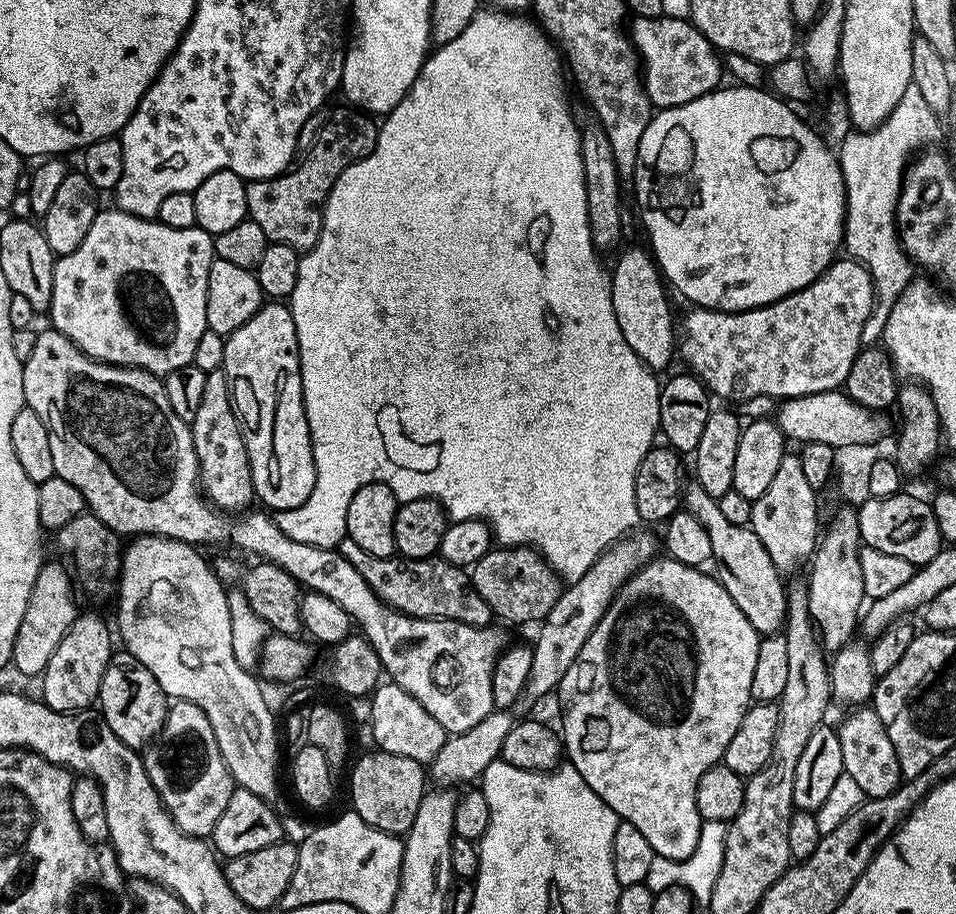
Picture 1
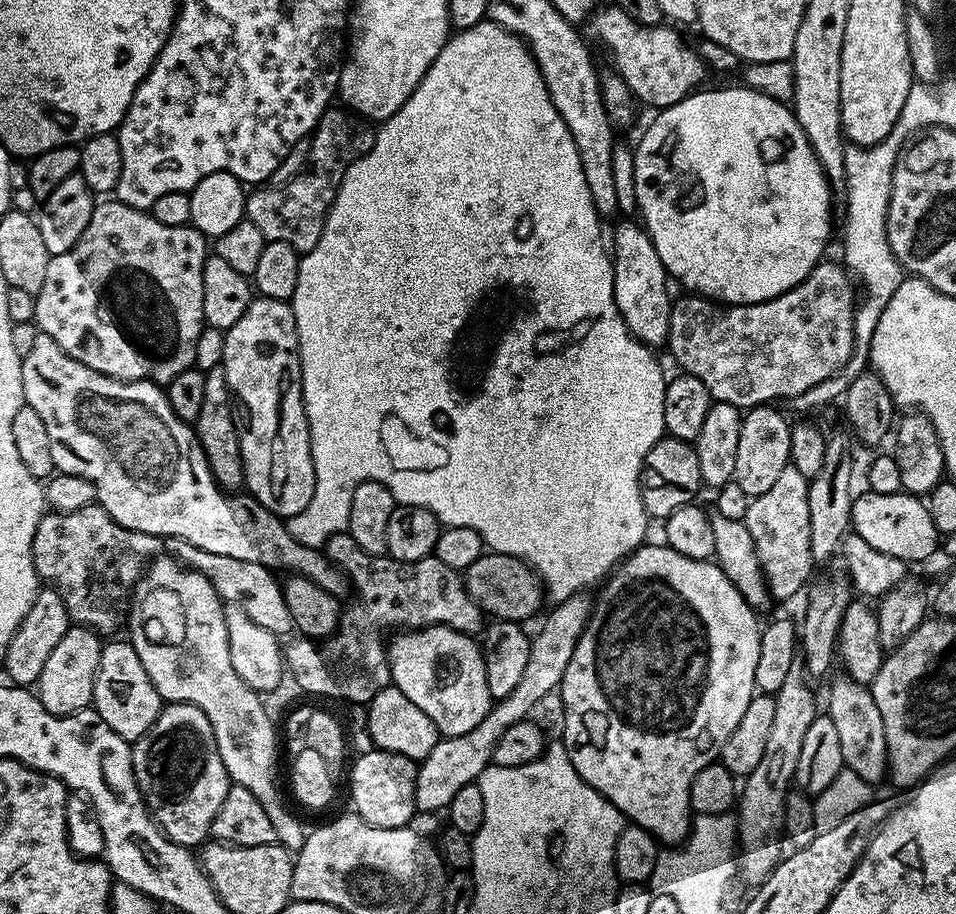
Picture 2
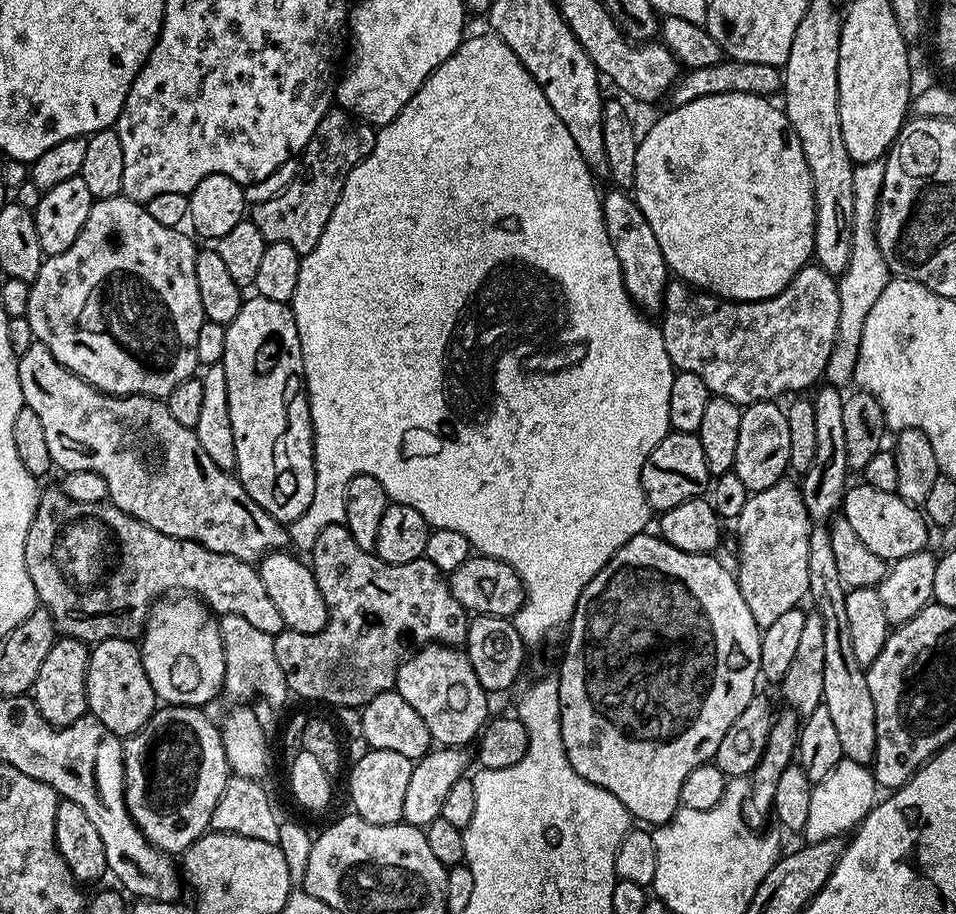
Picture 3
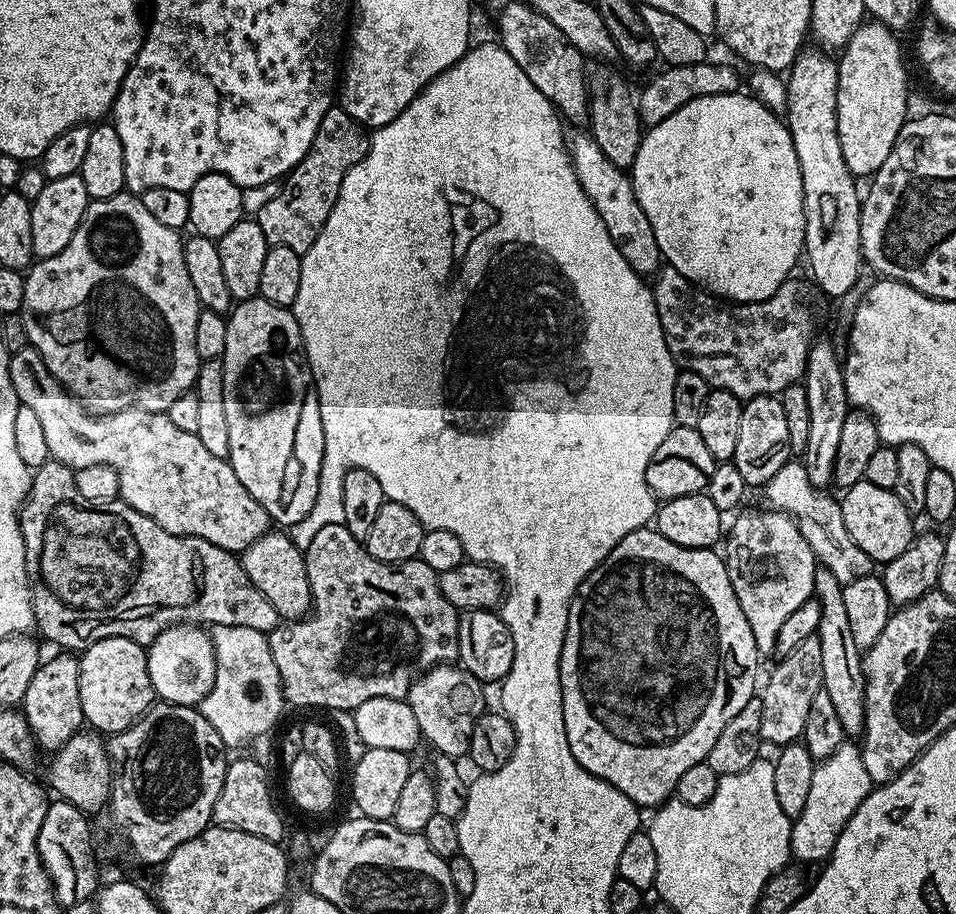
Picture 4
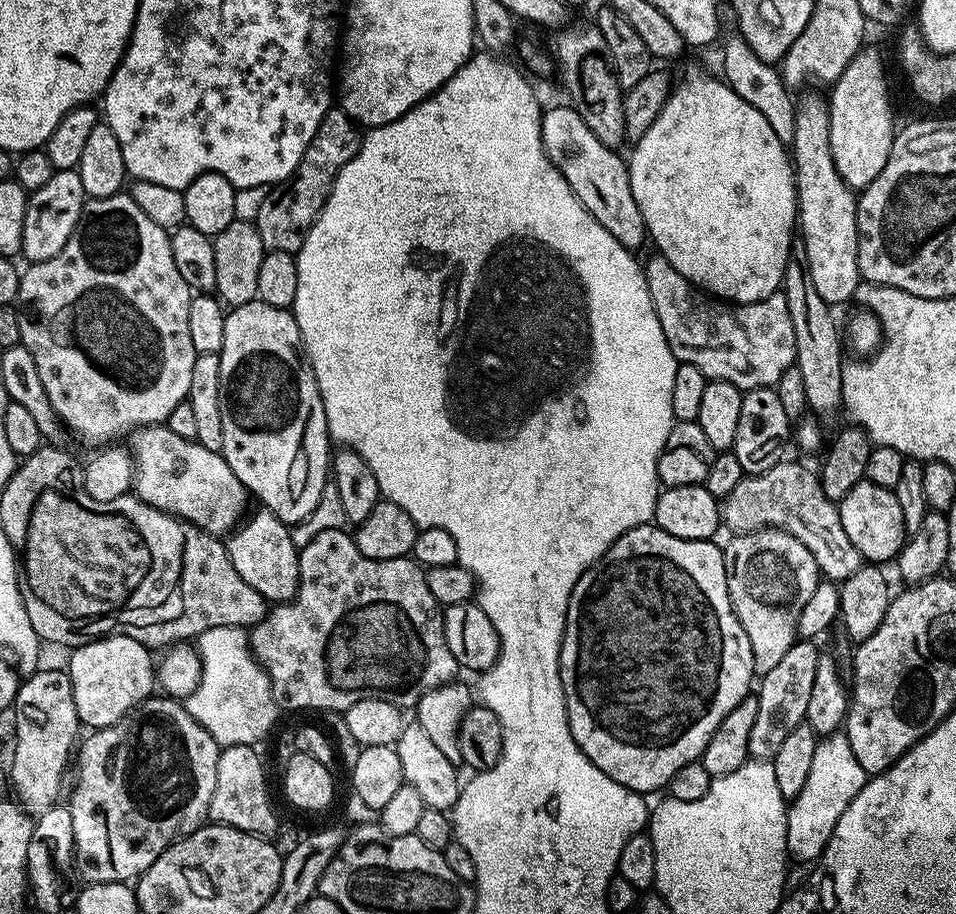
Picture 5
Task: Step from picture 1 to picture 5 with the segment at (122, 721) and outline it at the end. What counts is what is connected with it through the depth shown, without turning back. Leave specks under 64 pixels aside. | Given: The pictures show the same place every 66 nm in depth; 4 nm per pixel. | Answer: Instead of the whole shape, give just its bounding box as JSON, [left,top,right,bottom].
[66,636,158,730]

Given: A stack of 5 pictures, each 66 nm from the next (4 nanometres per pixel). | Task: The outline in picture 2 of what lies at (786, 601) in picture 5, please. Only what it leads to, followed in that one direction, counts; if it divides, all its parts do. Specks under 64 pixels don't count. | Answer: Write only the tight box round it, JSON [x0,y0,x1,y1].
[744,466,814,601]

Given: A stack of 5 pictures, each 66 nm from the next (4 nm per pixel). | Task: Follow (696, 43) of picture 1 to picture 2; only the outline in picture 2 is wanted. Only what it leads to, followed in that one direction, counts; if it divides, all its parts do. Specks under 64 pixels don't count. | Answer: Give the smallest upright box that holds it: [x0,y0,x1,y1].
[586,6,706,110]

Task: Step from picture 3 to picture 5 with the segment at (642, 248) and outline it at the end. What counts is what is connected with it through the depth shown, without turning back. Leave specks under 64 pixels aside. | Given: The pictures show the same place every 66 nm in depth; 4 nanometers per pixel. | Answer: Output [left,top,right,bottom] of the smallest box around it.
[540,106,649,250]

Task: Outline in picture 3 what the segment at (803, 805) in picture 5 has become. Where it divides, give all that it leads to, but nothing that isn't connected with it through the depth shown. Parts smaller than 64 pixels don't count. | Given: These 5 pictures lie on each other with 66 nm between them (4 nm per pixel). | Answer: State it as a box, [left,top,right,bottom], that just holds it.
[802,760,878,844]

